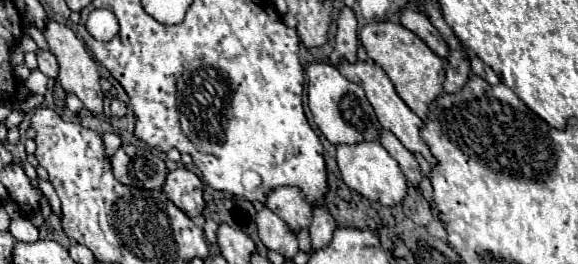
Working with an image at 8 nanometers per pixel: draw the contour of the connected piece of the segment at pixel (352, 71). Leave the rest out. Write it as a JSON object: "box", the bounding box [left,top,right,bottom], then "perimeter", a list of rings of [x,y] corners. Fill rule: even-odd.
{"box":[339,62,437,166],"perimeter":[[[343,62],[343,64],[339,66],[339,72],[341,72],[347,80],[359,84],[359,86],[365,90],[365,96],[367,96],[367,100],[371,102],[371,106],[375,108],[375,114],[377,114],[377,118],[379,118],[383,130],[393,132],[409,152],[421,154],[431,166],[437,164],[437,160],[435,160],[433,154],[429,152],[427,144],[425,144],[423,138],[419,136],[419,132],[421,132],[421,128],[423,128],[423,120],[421,120],[421,118],[419,118],[419,116],[399,98],[399,94],[395,92],[393,82],[391,82],[389,76],[383,72],[383,68],[379,68],[379,66],[373,64],[373,62],[357,62],[357,64]]]}

